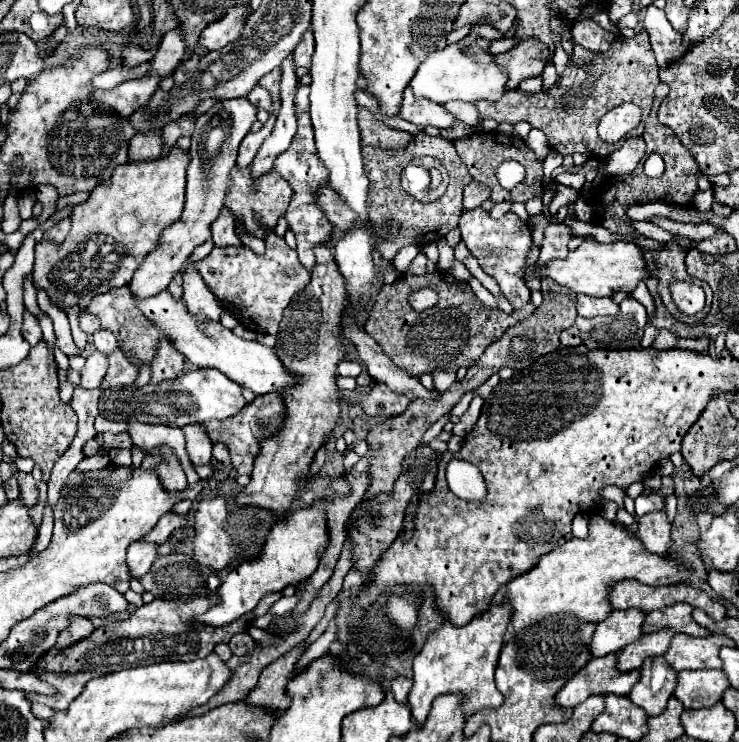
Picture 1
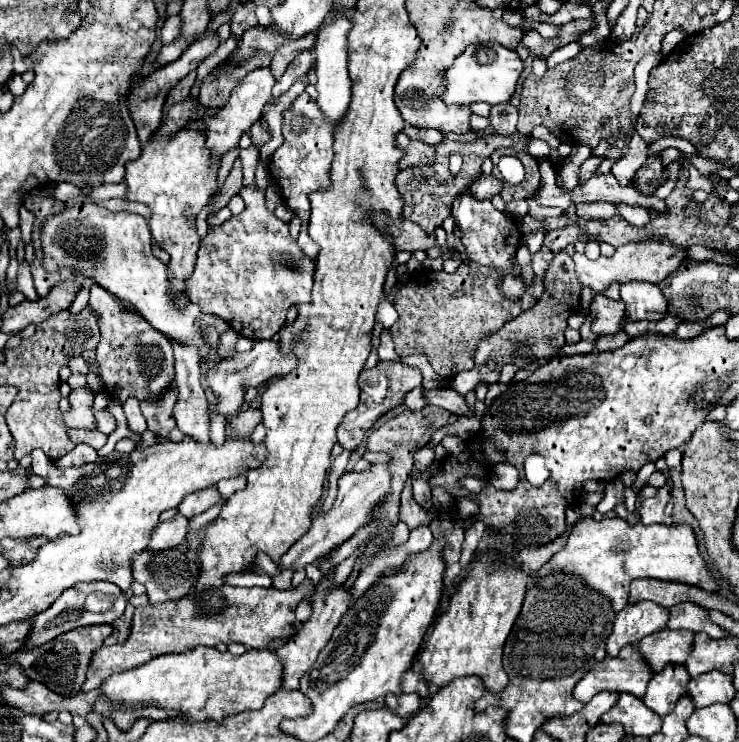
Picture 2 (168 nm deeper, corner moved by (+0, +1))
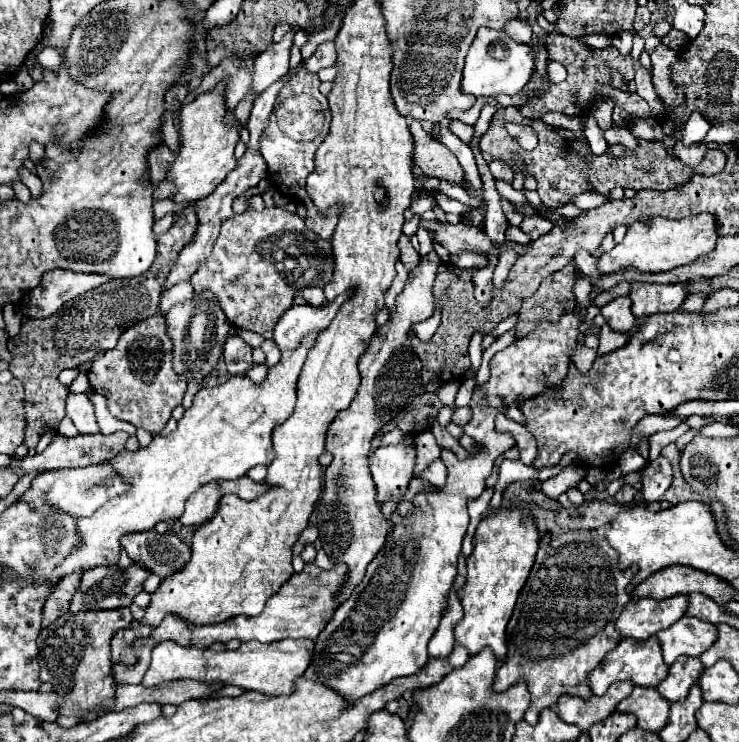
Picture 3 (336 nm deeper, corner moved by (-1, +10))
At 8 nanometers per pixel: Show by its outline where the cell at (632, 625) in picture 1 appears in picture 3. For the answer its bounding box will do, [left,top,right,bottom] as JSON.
[615,594,689,640]

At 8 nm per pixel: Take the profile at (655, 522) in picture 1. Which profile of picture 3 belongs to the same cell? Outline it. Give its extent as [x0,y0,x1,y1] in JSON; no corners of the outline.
[639,456,673,502]

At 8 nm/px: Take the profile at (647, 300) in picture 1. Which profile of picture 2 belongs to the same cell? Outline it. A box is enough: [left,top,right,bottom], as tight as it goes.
[624,321,650,337]

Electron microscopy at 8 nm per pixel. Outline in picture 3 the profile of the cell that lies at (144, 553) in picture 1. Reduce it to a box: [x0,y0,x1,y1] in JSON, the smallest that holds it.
[181,482,221,526]

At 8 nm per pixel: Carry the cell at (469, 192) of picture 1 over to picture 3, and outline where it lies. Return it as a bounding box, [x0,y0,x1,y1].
[489,160,515,182]

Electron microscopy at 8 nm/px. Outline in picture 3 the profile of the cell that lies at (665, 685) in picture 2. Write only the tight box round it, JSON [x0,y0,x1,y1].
[657,658,703,702]

